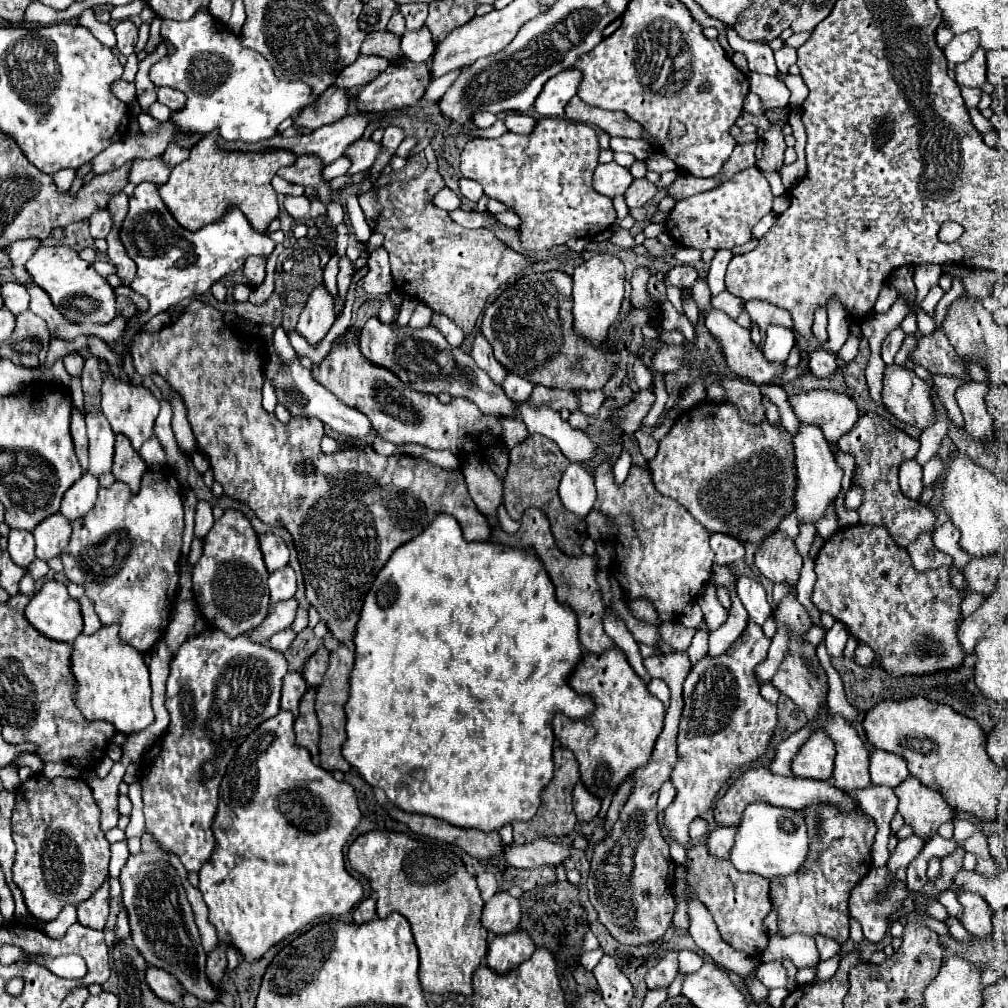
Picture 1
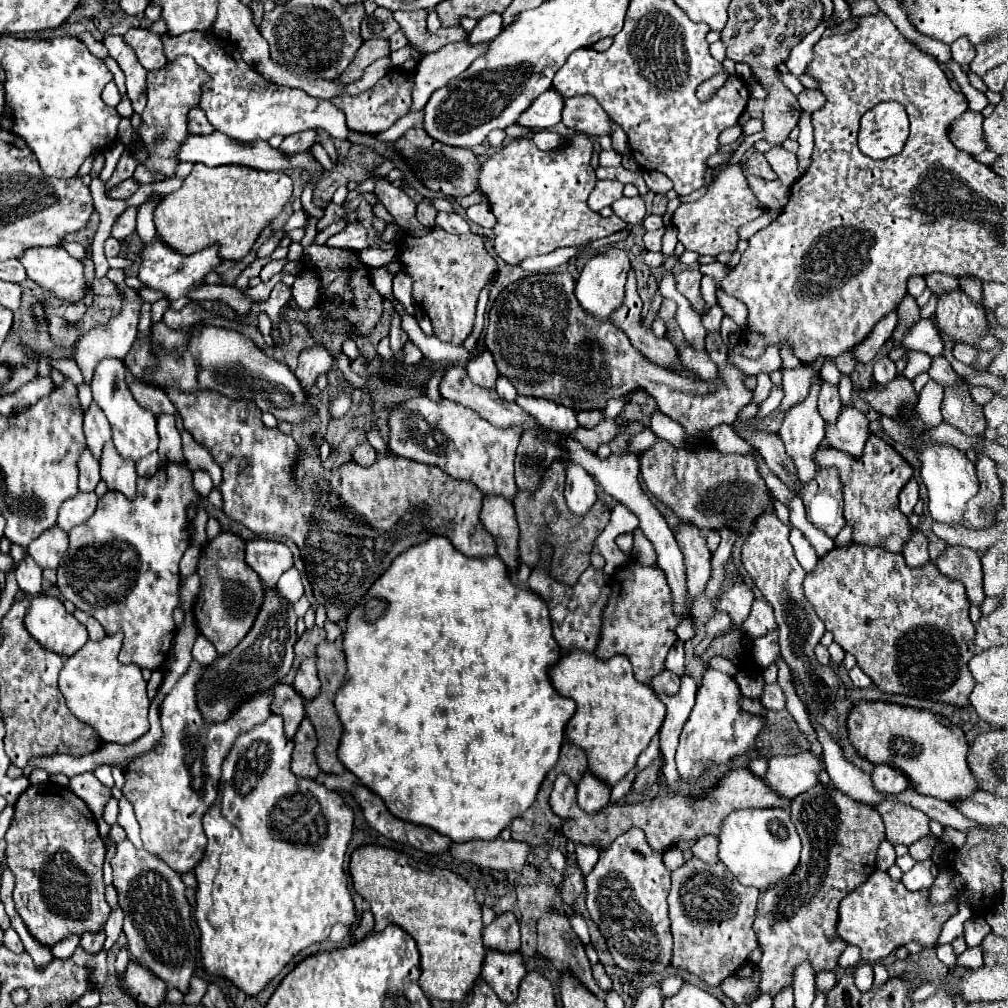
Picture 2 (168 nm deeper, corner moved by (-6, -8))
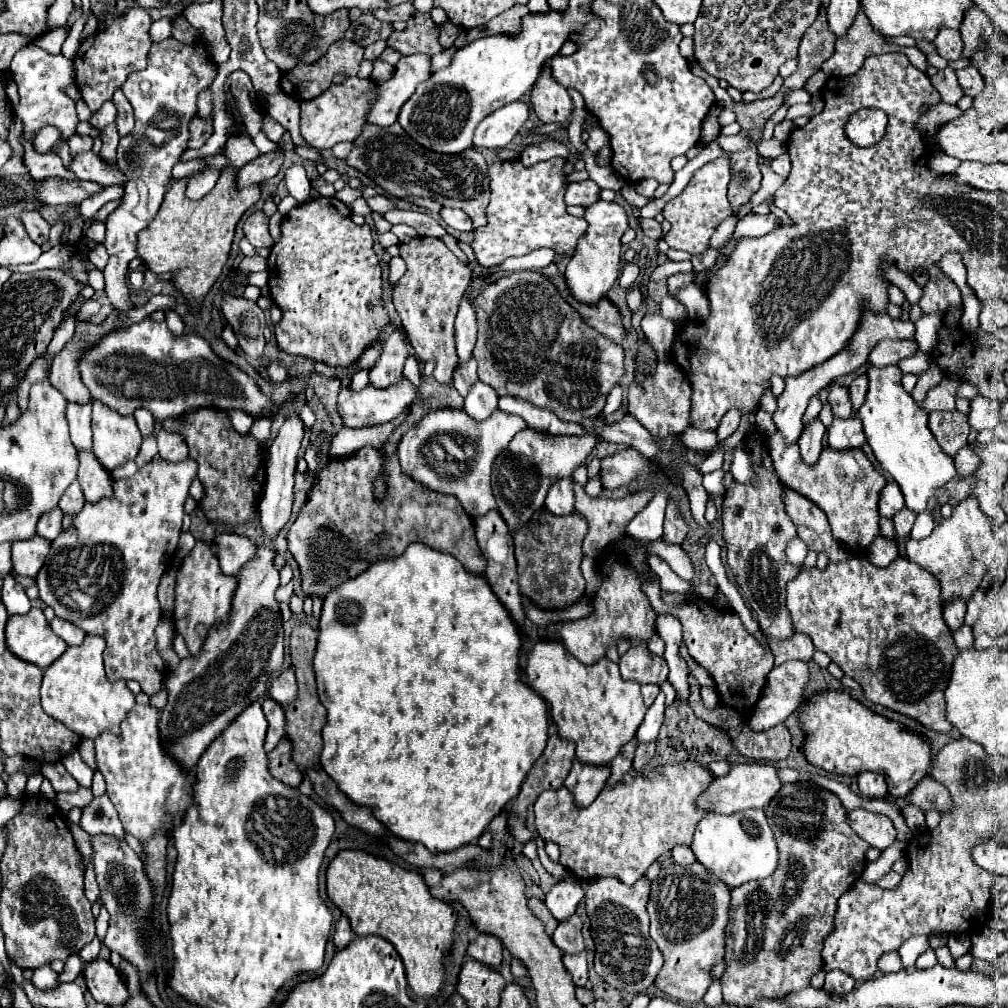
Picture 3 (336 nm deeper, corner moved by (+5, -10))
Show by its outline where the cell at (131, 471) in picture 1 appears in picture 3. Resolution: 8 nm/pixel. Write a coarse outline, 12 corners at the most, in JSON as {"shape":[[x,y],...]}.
{"shape":[[92,451],[78,453],[78,483],[88,503],[112,497],[110,475]]}

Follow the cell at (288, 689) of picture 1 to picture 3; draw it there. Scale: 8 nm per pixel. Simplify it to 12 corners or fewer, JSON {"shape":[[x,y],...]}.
{"shape":[[270,697],[262,699],[268,719],[264,749],[284,737],[284,711]]}

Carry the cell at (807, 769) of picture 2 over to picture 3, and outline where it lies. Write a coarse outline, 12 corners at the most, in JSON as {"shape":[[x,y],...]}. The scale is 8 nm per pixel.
{"shape":[[732,765],[696,807],[766,809],[782,787],[776,767]]}

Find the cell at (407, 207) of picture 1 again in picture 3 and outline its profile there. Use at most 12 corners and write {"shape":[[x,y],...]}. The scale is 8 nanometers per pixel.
{"shape":[[440,241],[400,245],[392,303],[434,379],[458,365],[454,317],[470,267]]}

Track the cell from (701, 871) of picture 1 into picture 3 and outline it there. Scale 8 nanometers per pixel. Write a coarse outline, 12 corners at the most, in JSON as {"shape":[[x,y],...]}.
{"shape":[[700,863],[660,869],[656,987],[700,1003],[724,957],[730,889]]}

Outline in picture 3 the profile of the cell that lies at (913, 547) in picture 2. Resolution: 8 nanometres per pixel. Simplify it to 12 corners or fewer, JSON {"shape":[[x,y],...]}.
{"shape":[[876,537],[866,551],[874,567],[888,567],[898,557],[892,539]]}

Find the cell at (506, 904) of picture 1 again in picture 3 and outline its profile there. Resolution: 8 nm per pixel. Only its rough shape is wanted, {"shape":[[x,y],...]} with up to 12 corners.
{"shape":[[478,935],[468,955],[492,969],[502,961],[502,943]]}

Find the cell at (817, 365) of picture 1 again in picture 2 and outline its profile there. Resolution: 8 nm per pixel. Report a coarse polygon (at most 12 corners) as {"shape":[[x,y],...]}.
{"shape":[[821,379],[819,413],[833,423],[841,411],[839,387]]}

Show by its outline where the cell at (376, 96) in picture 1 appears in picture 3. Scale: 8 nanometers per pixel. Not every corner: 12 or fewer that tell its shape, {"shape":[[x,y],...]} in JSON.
{"shape":[[348,77],[300,105],[300,135],[322,151],[366,125],[374,81]]}

